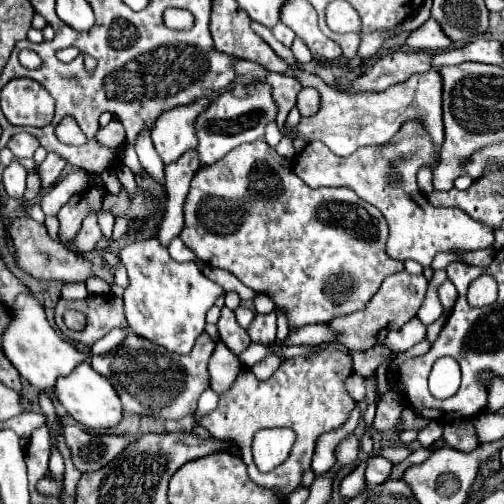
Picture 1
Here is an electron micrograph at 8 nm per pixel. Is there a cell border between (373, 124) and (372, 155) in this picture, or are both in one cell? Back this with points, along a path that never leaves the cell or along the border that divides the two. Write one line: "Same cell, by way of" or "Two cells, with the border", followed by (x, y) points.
Two cells, with the border (333, 152), (337, 156), (347, 157), (362, 147), (388, 144), (394, 139), (395, 134), (401, 129), (403, 124), (413, 121)

